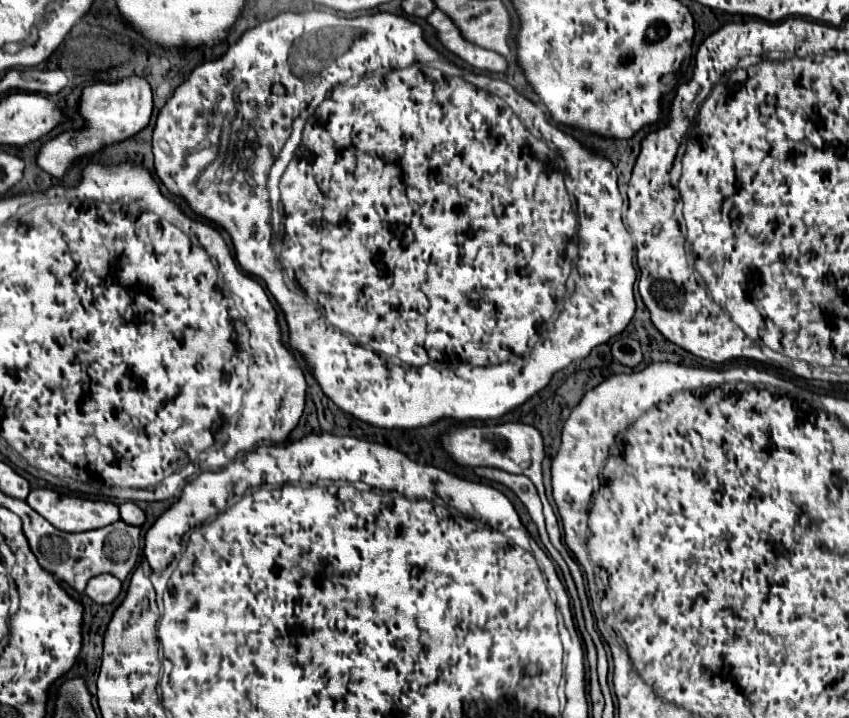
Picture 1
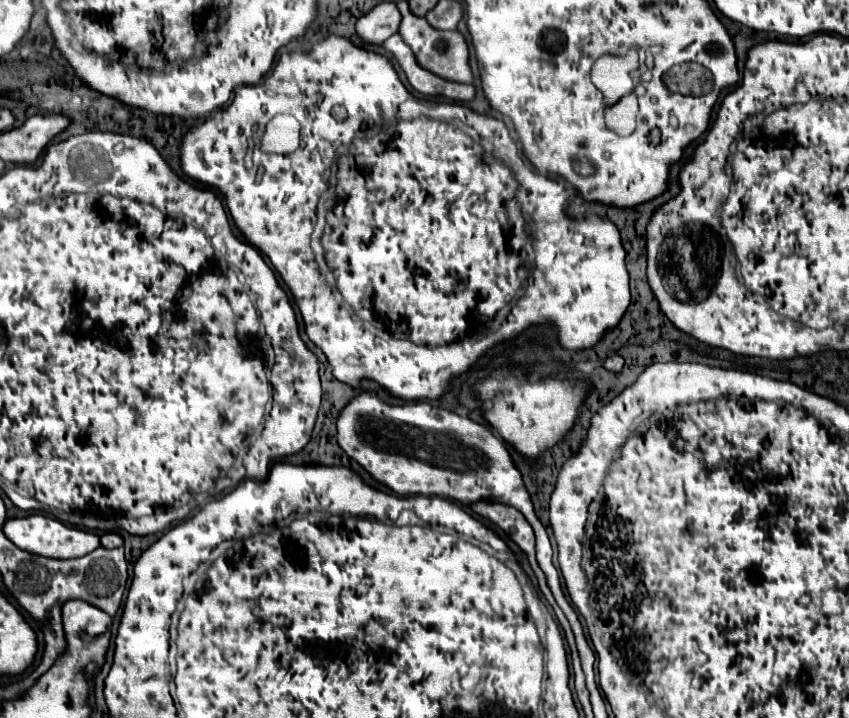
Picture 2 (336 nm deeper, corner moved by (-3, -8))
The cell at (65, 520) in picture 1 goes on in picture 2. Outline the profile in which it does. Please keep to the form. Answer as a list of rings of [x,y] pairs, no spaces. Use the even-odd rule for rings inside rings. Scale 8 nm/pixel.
[[[32,514],[32,516],[26,516],[26,518],[10,518],[2,526],[2,532],[6,534],[8,540],[12,540],[14,546],[18,546],[22,550],[38,554],[38,556],[58,558],[58,560],[80,558],[80,556],[86,556],[88,552],[92,552],[92,550],[96,550],[100,546],[100,536],[98,534],[66,526],[66,524],[58,522],[58,520],[42,516],[42,514]]]

